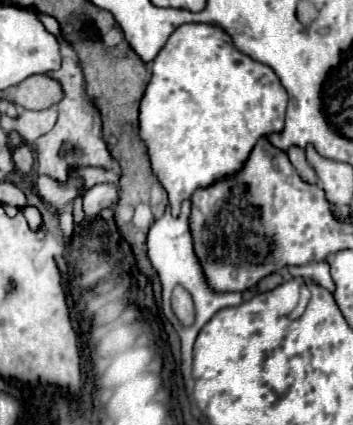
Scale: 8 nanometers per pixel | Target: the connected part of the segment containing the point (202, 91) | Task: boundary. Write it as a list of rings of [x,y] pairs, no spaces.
[[[180,25],[152,61],[152,79],[140,101],[140,137],[146,143],[152,171],[168,193],[172,215],[180,215],[182,201],[190,199],[196,189],[236,175],[258,139],[282,131],[284,113],[286,91],[268,65],[238,51],[230,35],[220,27]]]

